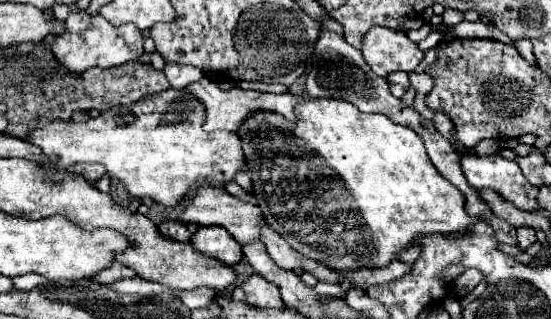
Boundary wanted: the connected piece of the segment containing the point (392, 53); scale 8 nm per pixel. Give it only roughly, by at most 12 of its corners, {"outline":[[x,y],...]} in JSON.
{"outline":[[373,26],[361,52],[387,78],[425,56],[405,32]]}

